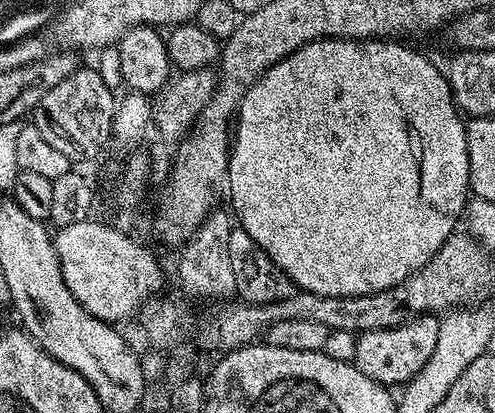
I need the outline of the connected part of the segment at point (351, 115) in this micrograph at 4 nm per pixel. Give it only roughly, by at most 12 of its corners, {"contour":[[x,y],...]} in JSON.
{"contour":[[318,39],[247,90],[226,186],[296,288],[389,289],[469,202],[451,85]]}

